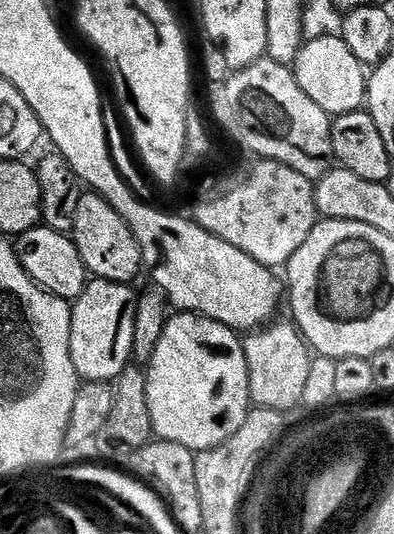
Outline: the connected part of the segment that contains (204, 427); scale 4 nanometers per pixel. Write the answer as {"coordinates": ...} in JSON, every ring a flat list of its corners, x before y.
{"coordinates":[[178,313,173,317,167,318,166,328,160,337,160,345,156,345,156,353,150,358,149,364,144,372,146,374,148,413,151,417,153,434,157,436,159,440,175,443,176,445,184,445,189,451,195,453,200,451,211,451,213,447,218,447,221,443,225,443,226,440,231,439,231,437,240,429,240,425,244,425,244,421,250,416,252,404,250,402,250,382,248,381,248,361,244,357,242,339,239,338,232,328,217,323,216,320,206,319,202,315,185,313]]}

